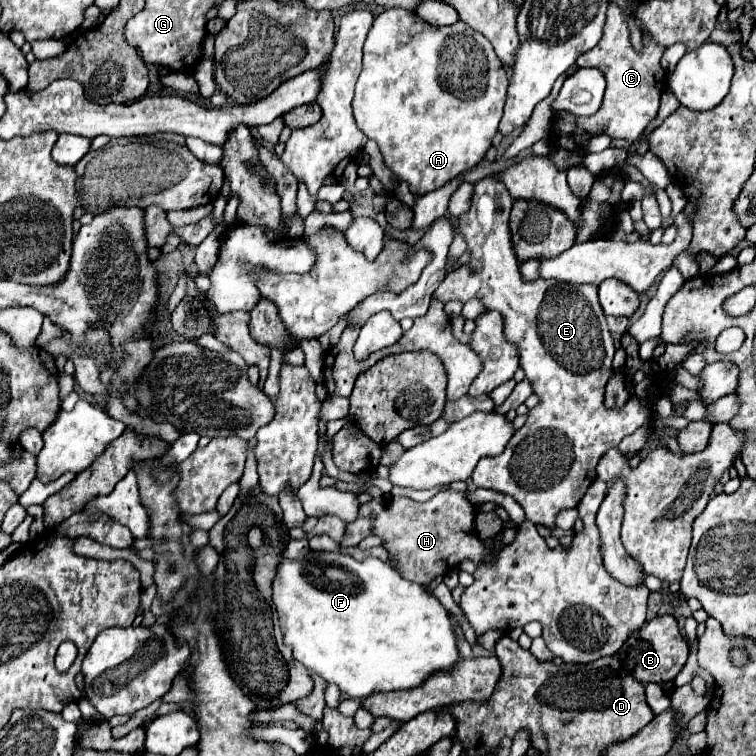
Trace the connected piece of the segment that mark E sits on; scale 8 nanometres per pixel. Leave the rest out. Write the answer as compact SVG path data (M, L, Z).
M488 177L474 183L470 209L458 217L458 233L464 235L468 243L466 251L470 253L470 261L448 273L440 283L440 287L434 291L434 297L440 299L442 303L448 301L466 303L468 299L480 299L488 311L500 311L506 323L504 337L506 341L514 341L512 345L518 347L520 367L524 369L526 379L532 383L534 393L540 397L540 403L534 409L530 409L524 427L514 433L514 437L508 441L506 449L500 455L484 457L476 465L472 473L472 481L478 487L512 495L522 505L526 519L530 519L536 525L554 529L558 513L564 509L574 509L584 497L588 485L592 485L592 481L596 479L598 459L610 447L618 447L618 443L626 435L632 435L640 425L644 425L644 421L652 413L652 407L648 399L638 399L638 397L632 397L628 405L624 405L622 409L604 407L604 385L610 379L610 369L612 369L610 365L616 347L608 331L602 307L598 303L598 287L542 278L533 282L524 281L518 267L518 259L512 253L512 241L508 229L510 209L512 209L512 197L500 181Z

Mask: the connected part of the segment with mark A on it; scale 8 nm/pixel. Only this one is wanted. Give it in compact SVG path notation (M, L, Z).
M386 9L384 13L380 13L374 19L374 23L368 31L368 37L366 37L366 43L364 43L364 69L362 69L358 83L356 83L356 95L354 95L354 101L352 101L352 109L356 113L356 125L360 127L360 131L368 139L374 139L378 143L386 167L392 173L396 173L400 181L406 181L414 195L424 195L424 193L430 193L430 191L442 187L444 183L454 179L460 171L480 163L480 159L492 147L492 137L498 131L502 107L504 107L504 101L506 101L506 89L508 89L508 73L506 73L504 65L500 63L500 59L496 57L490 41L484 35L476 33L472 27L464 25L462 21L448 25L448 27L436 27L436 25L428 25L426 21L420 21L420 17L416 17L408 9Z

